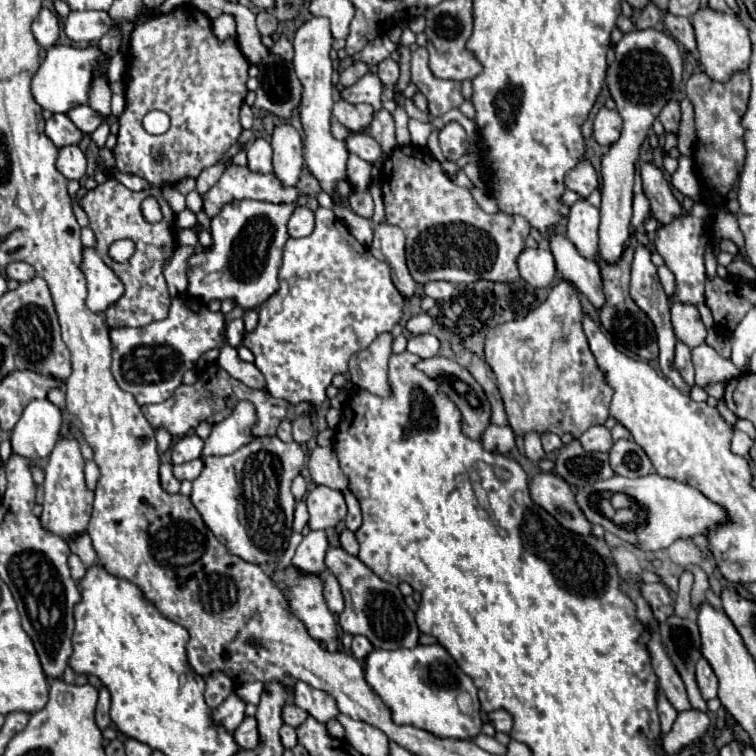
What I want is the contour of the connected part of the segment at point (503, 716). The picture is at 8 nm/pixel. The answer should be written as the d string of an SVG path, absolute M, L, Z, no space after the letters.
M494 710L494 712L490 712L488 720L492 722L492 726L498 732L506 732L508 734L512 730L512 716L506 710Z

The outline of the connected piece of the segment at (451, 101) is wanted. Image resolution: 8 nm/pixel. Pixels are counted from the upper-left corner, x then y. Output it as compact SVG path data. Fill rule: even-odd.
M416 48L412 52L410 60L410 72L412 72L412 82L416 88L428 98L430 104L430 116L442 116L448 110L460 106L464 102L460 94L460 82L456 80L438 80L432 76L428 68L428 52L426 48Z

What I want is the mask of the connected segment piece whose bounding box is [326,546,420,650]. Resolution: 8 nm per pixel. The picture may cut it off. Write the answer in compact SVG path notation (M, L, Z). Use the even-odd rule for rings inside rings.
M338 546L328 548L326 566L338 578L344 594L344 610L338 616L338 626L346 634L362 634L366 636L374 648L396 650L396 648L412 648L418 644L420 630L414 622L414 612L404 604L404 596L398 586L380 580L360 558L344 552ZM394 626L394 630L392 630Z

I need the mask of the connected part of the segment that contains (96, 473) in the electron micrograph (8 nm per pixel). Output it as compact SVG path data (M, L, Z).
M88 460L88 462L86 462L86 466L84 466L84 476L86 476L86 486L88 486L88 490L94 490L96 484L98 484L98 480L100 480L100 470L98 470L98 466L96 466L94 460Z

